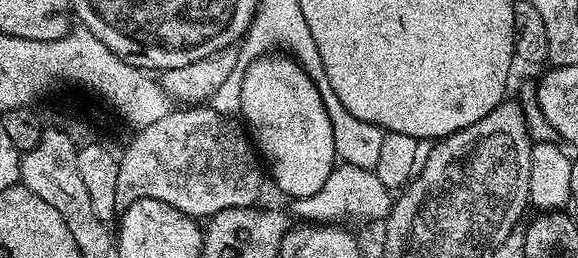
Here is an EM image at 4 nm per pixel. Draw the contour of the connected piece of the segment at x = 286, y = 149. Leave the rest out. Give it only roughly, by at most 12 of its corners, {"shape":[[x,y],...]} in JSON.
{"shape":[[294,58],[246,63],[239,114],[270,181],[313,196],[337,165],[315,81]]}

